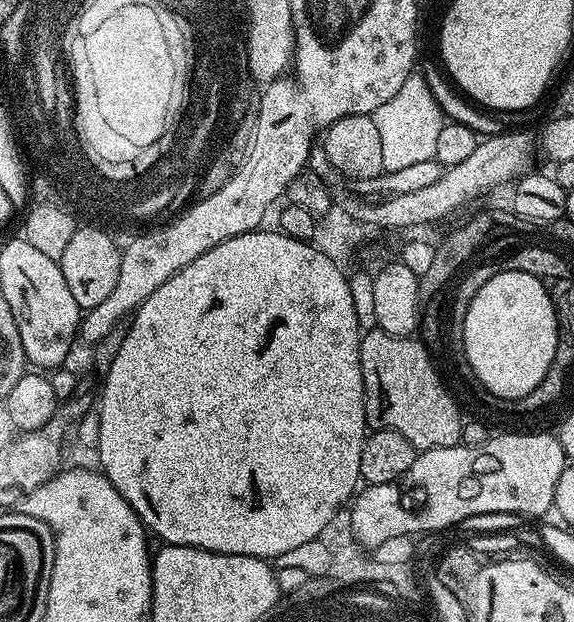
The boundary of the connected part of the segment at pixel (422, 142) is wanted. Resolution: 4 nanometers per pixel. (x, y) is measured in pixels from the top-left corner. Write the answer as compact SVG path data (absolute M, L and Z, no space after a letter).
M412 73L392 97L373 113L376 130L380 133L380 149L384 153L383 172L405 169L420 161L433 159L436 140L444 122L442 106L436 101L428 81L421 73Z

